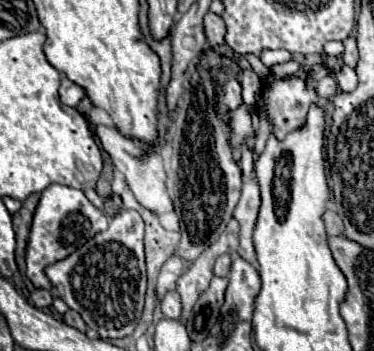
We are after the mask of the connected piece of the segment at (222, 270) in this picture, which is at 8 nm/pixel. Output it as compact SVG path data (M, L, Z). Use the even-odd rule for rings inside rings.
M230 255L218 257L218 259L216 259L216 267L214 267L214 275L216 275L216 277L226 277L226 275L230 273L230 263L232 263Z

